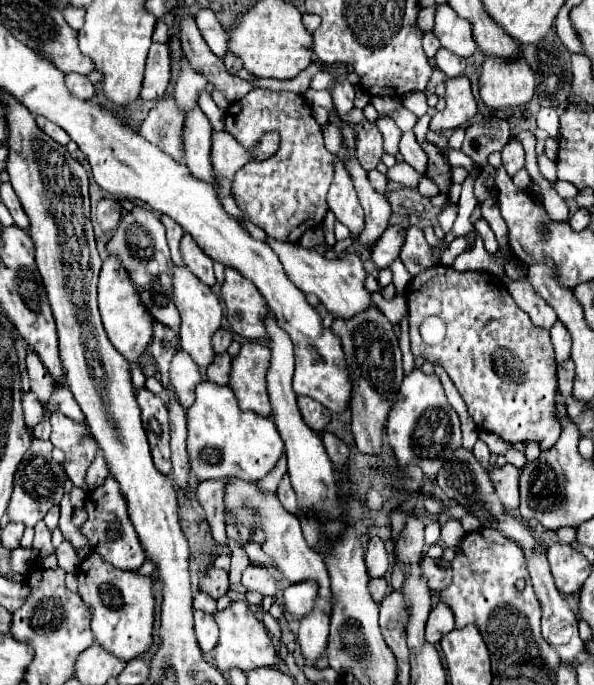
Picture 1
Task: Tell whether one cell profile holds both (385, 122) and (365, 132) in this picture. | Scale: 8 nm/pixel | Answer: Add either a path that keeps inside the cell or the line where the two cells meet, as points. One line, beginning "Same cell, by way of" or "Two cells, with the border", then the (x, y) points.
Two cells, with the border (375, 122), (375, 124), (378, 126), (378, 129), (380, 130), (380, 133), (383, 135), (384, 138), (383, 148), (385, 153)

